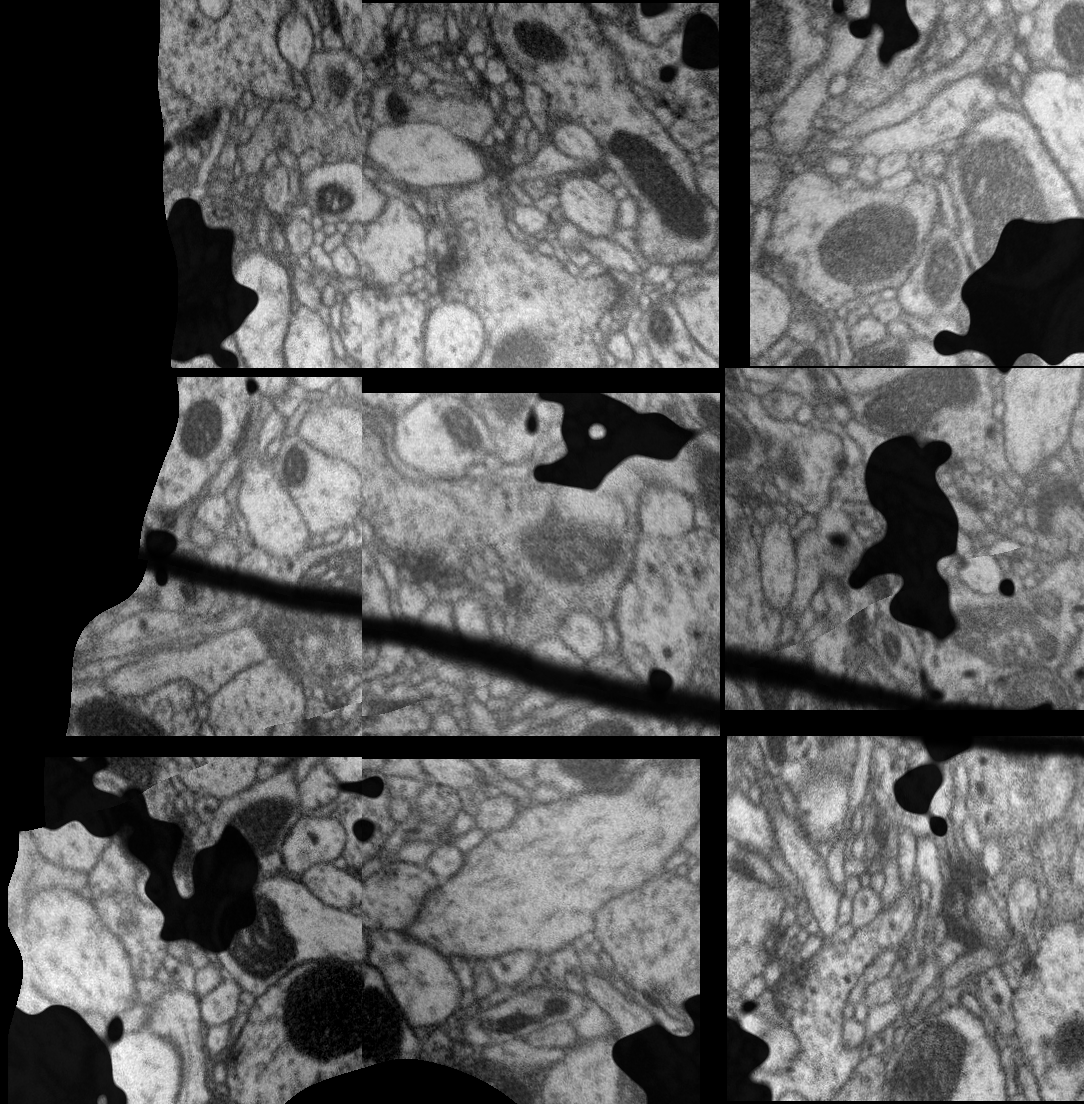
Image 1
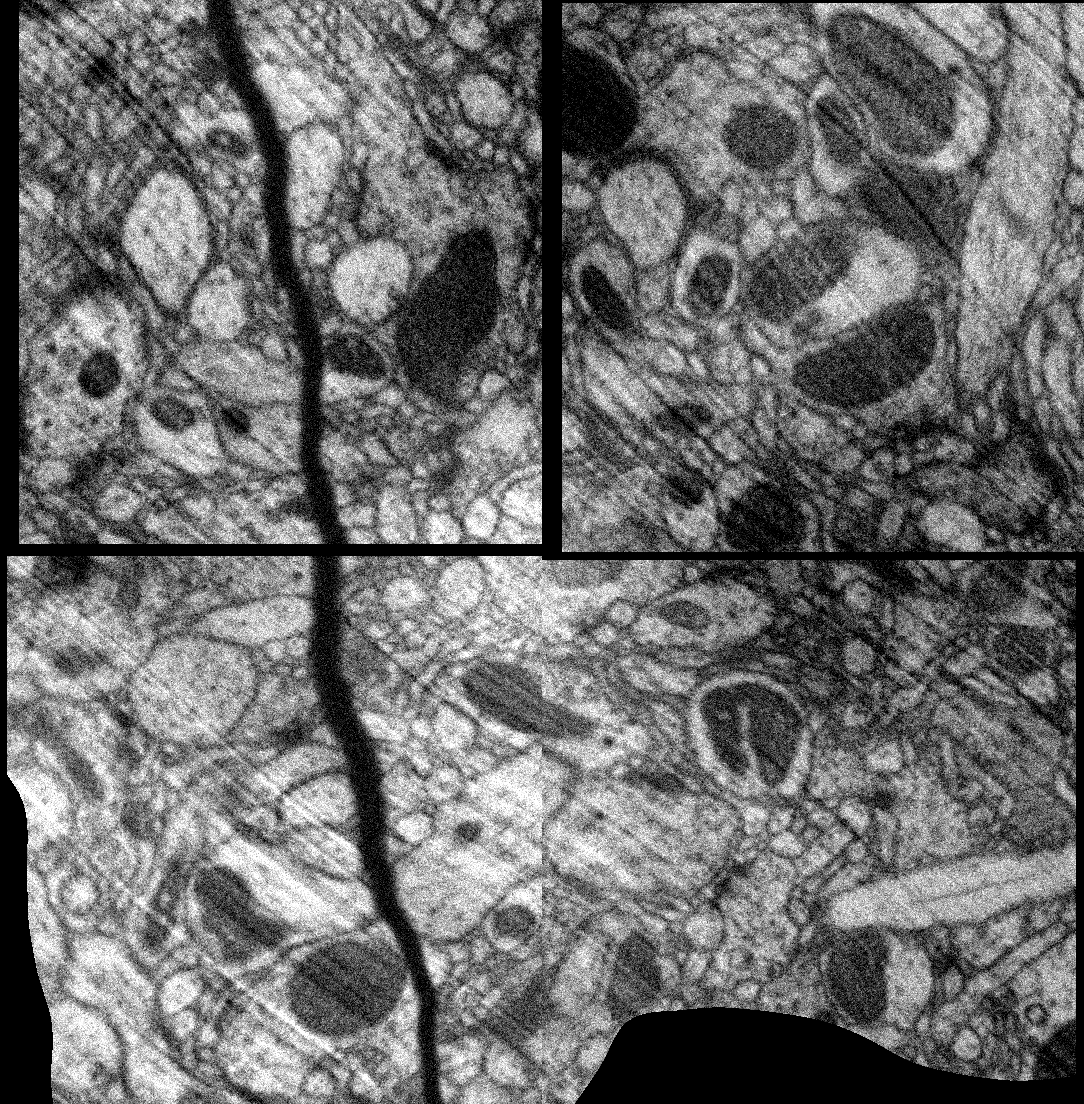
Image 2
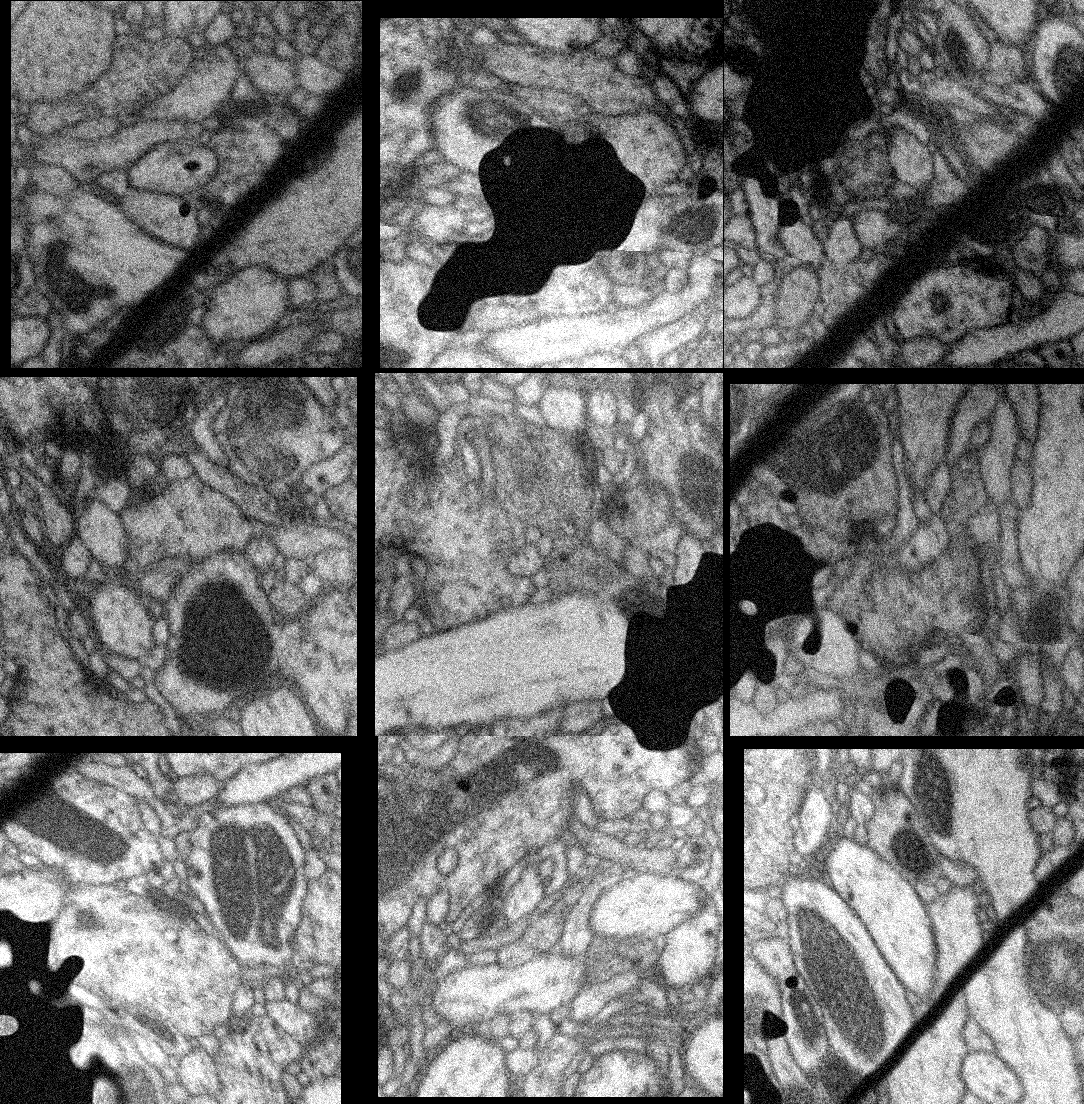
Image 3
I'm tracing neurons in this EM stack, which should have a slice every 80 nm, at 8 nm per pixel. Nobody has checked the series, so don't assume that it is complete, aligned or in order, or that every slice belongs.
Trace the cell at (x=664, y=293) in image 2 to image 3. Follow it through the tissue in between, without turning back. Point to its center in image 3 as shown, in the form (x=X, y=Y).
(x=1005, y=65)

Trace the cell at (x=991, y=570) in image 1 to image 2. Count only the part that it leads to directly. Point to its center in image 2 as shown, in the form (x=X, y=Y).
(x=950, y=527)

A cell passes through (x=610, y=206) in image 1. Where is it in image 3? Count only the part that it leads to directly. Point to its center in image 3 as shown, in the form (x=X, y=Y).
(x=122, y=624)

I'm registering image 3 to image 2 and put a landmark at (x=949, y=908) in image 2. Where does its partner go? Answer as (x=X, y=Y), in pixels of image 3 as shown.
(x=493, y=686)

